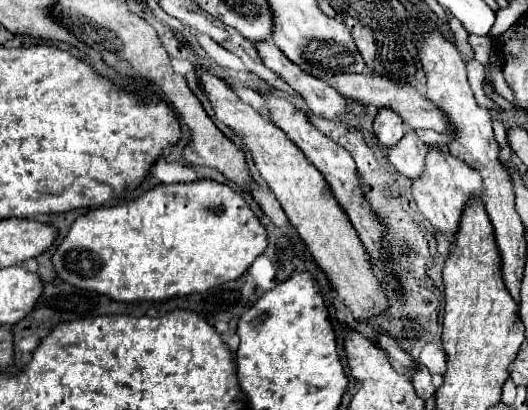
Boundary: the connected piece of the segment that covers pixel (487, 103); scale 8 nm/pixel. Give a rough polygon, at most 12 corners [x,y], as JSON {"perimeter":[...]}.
{"perimeter":[[479,61],[467,63],[467,77],[477,103],[495,109],[483,91],[485,69]]}

